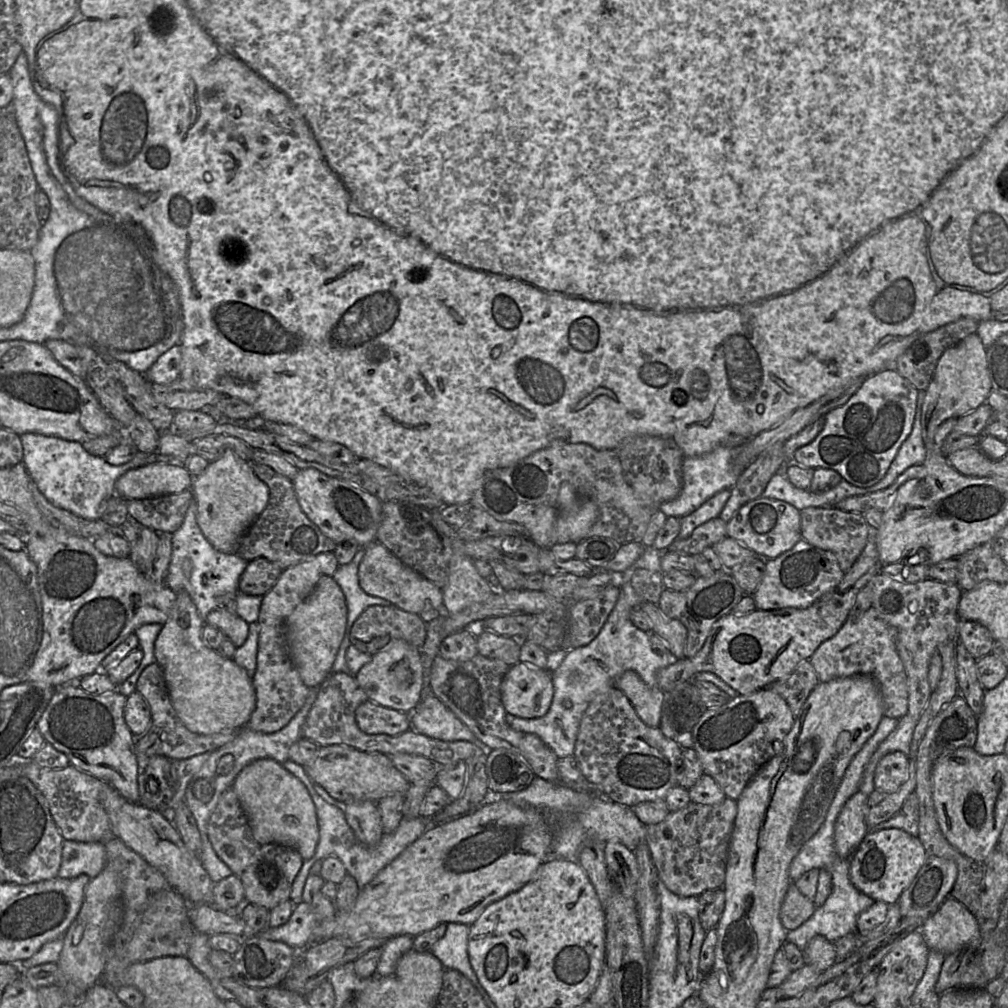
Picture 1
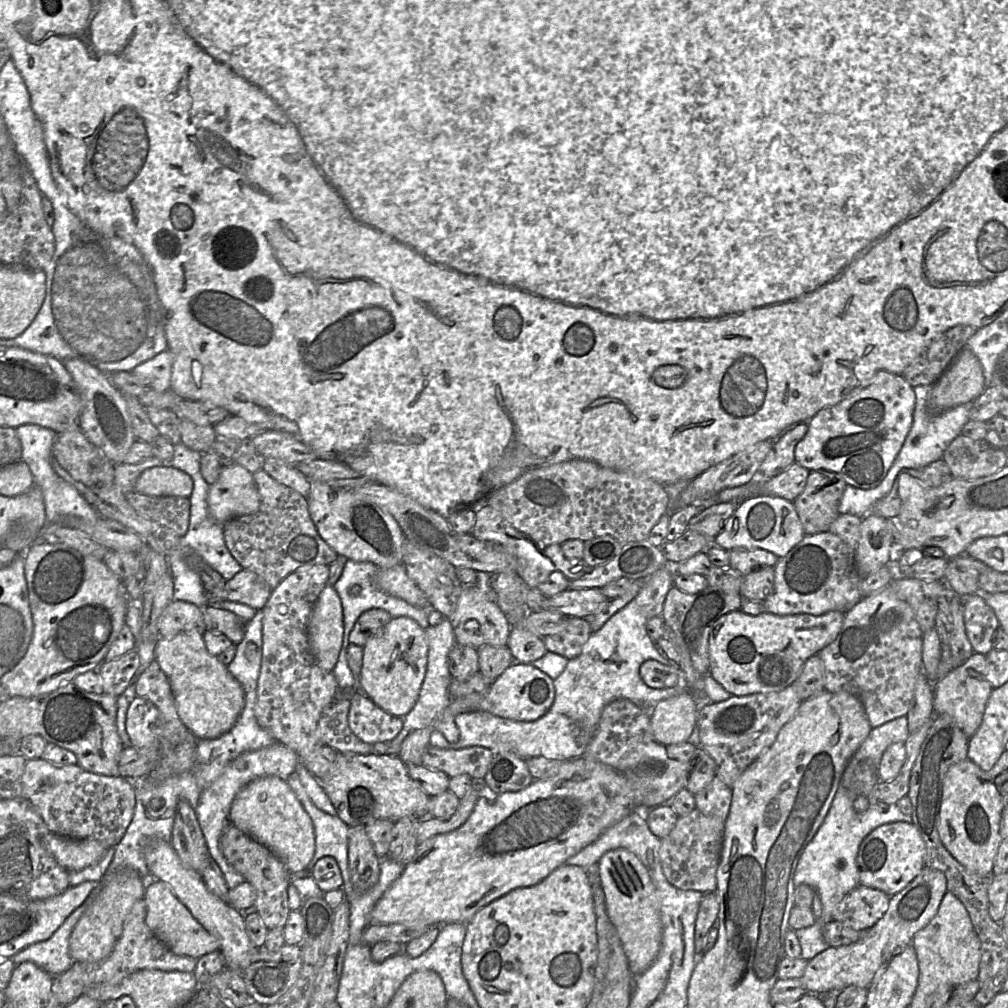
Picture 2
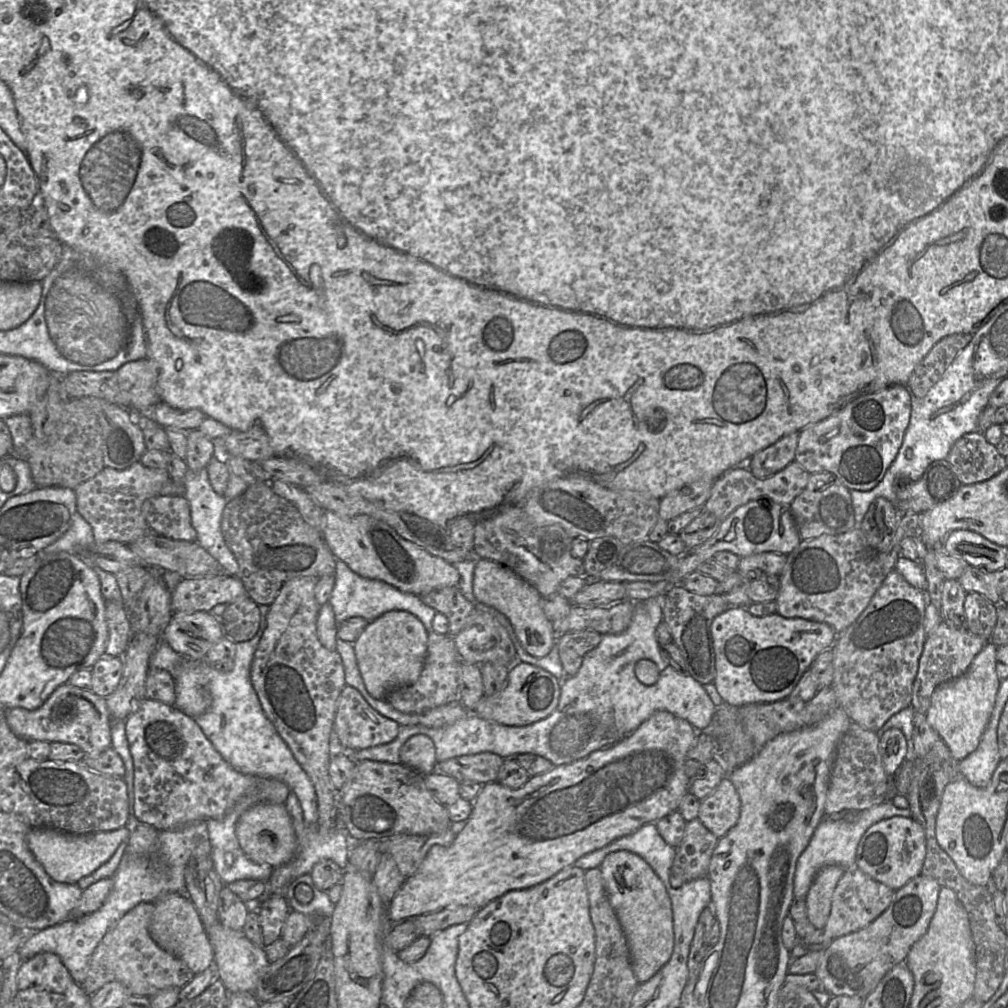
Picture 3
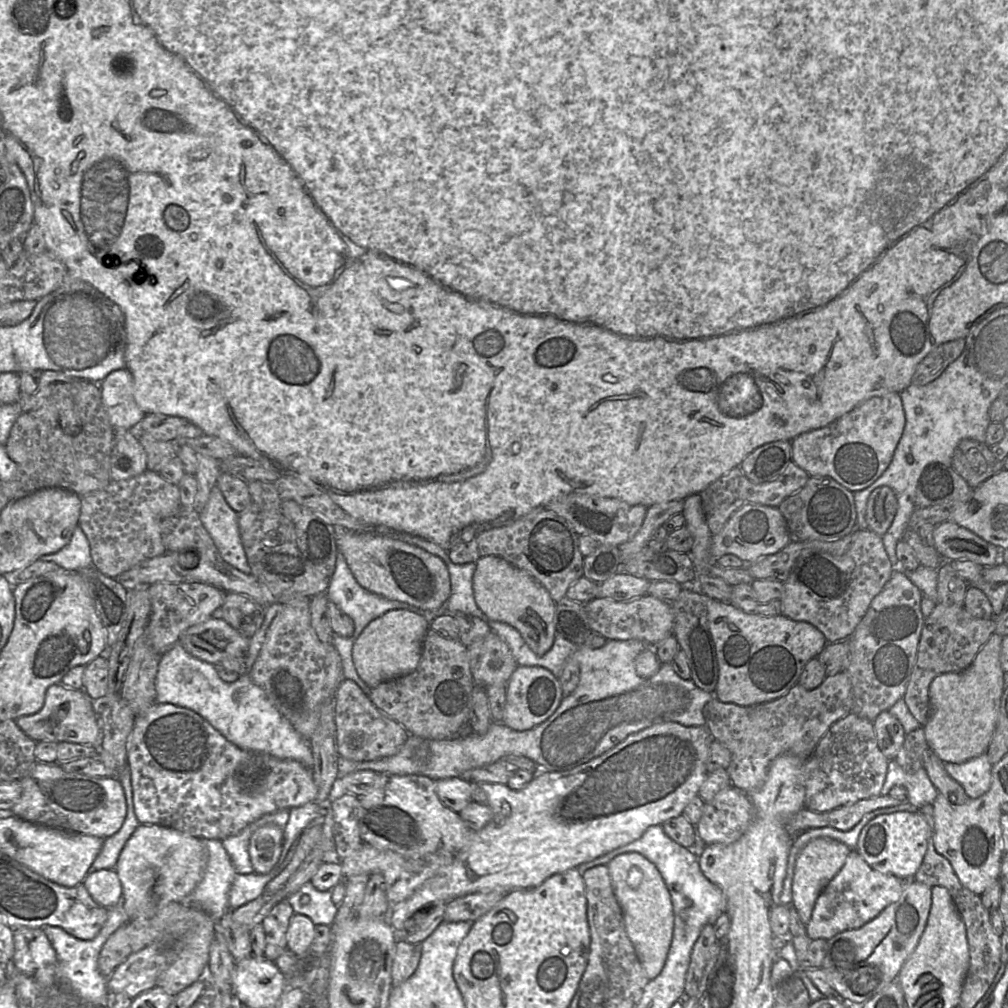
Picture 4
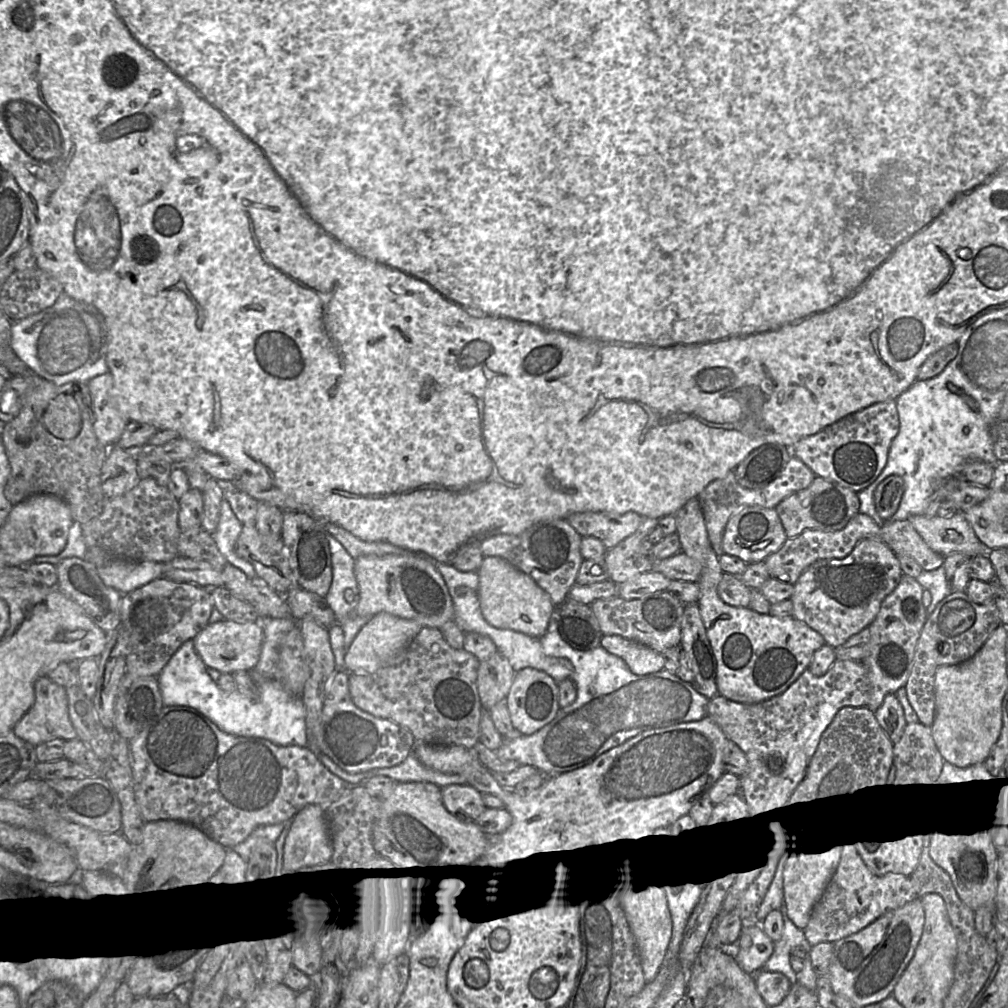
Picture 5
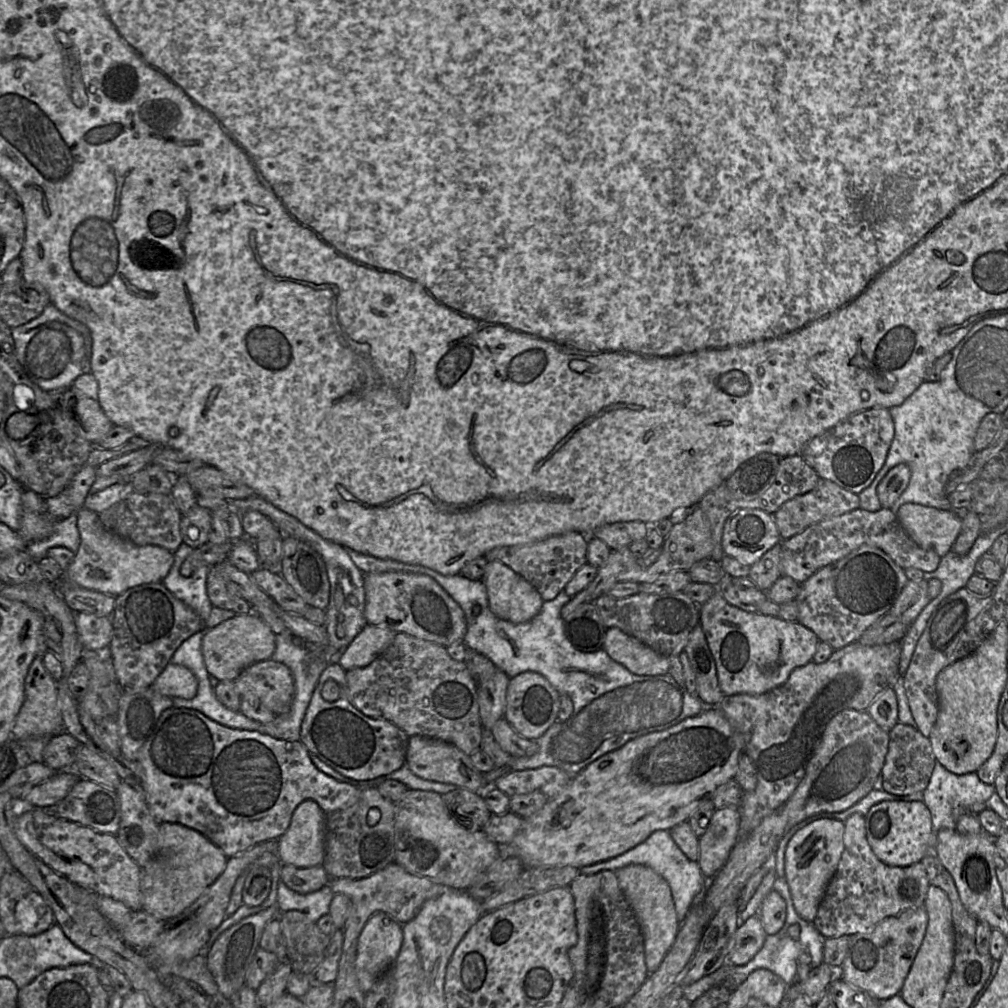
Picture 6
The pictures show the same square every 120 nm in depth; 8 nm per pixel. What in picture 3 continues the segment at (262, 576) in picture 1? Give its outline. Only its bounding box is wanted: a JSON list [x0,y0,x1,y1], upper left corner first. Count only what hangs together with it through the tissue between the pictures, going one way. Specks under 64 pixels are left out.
[171,574,247,612]

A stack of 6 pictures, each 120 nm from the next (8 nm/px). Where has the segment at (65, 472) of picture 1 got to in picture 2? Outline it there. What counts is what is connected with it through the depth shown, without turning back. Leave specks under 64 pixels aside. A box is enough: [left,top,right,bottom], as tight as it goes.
[15,424,103,523]

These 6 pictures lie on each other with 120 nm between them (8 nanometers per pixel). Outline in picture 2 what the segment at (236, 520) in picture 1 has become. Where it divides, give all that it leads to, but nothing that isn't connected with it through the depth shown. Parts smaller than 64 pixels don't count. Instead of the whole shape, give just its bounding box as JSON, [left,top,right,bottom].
[207,464,260,525]

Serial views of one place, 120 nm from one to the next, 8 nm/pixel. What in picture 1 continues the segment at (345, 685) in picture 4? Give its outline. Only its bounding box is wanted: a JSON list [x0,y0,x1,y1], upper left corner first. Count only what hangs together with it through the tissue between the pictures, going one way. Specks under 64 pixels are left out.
[355,699,412,735]

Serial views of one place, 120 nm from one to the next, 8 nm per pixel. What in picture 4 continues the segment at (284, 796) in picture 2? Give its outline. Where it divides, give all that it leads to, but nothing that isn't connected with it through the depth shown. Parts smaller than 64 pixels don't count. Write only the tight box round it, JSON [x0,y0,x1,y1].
[249,825,283,874]

